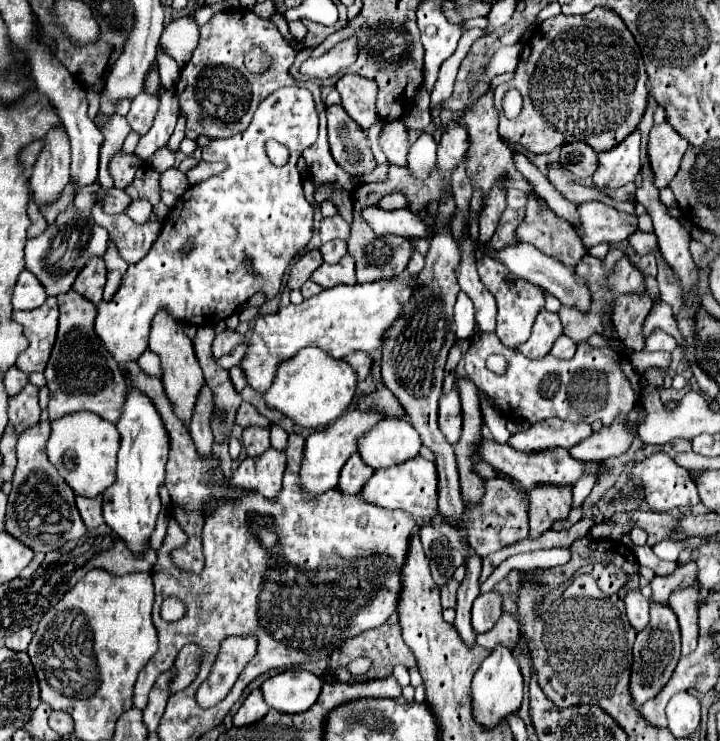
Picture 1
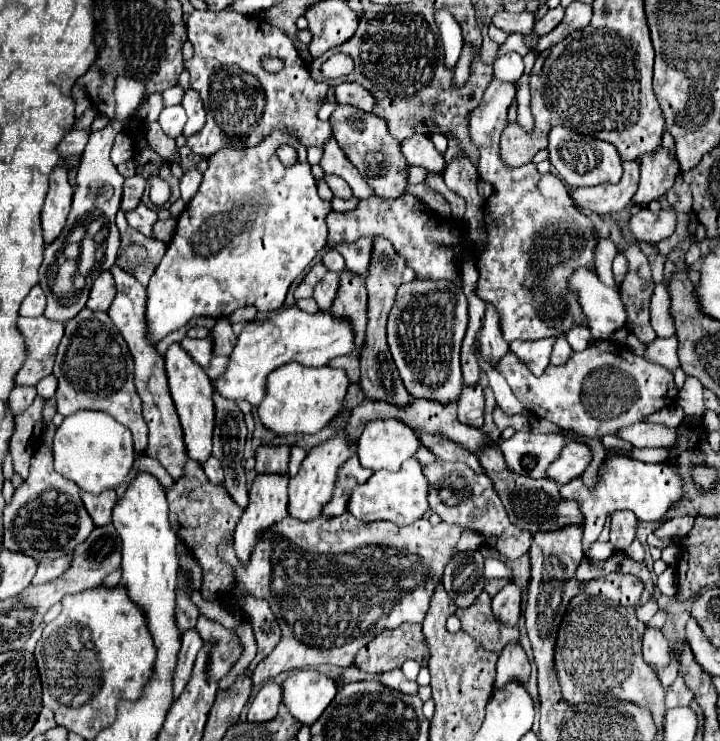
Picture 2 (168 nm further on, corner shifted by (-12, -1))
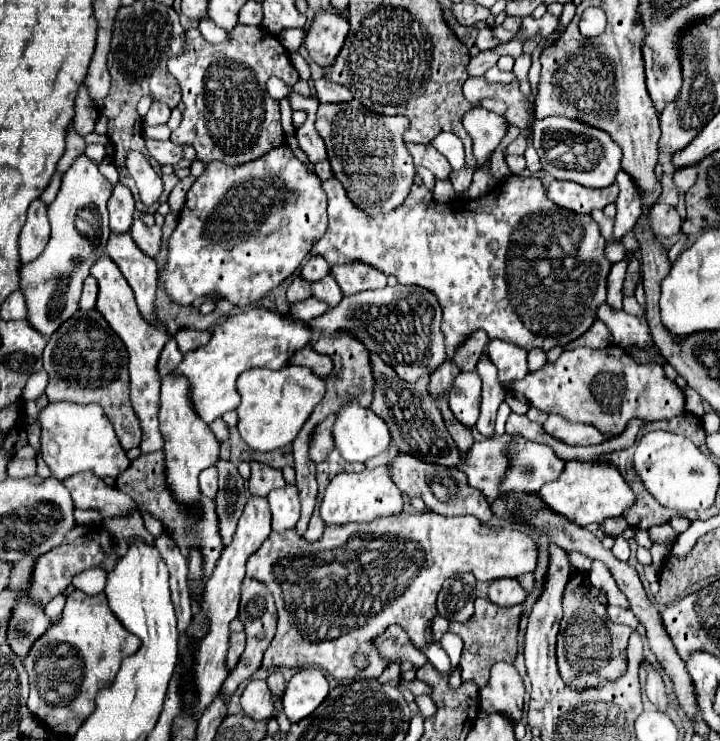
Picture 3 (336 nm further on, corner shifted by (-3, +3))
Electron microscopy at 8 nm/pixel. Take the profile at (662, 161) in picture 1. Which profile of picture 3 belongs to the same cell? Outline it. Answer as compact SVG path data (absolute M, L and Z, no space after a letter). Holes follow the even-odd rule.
M623 169L617 173L615 181L619 183L619 197L615 201L617 215L615 215L613 235L615 235L615 239L621 239L633 231L633 227L641 215L643 199L641 199L641 189L635 185L631 175L625 173Z

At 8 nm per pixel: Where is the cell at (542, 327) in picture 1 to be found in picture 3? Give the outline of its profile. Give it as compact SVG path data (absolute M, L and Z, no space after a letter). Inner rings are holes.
M493 339L487 345L487 355L499 369L499 381L505 385L511 379L523 379L527 369L527 351L519 345L511 345L507 341Z

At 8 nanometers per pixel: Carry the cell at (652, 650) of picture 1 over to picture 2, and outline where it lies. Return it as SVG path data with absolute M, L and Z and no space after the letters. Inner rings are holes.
M672 659L670 665L660 671L658 677L660 677L662 687L670 687L670 685L674 683L674 679L676 679L676 675L678 675L678 667L680 667L680 661L678 661L678 659Z

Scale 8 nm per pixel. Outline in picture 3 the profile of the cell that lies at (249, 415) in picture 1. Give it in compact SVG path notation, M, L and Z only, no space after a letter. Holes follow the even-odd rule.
M222 418L216 419L211 425L210 425L211 431L213 431L213 434L215 435L215 438L217 441L221 444L224 443L229 439L230 431L225 422L222 420Z

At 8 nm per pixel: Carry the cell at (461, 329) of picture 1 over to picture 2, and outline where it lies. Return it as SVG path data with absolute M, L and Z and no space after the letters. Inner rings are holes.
M478 355L478 364L481 370L487 374L489 386L494 393L495 400L506 414L523 414L525 417L529 415L529 418L533 416L532 413L528 412L525 407L518 402L504 377L498 373L497 370L494 370L490 364L486 363L486 361L482 361L480 355Z

